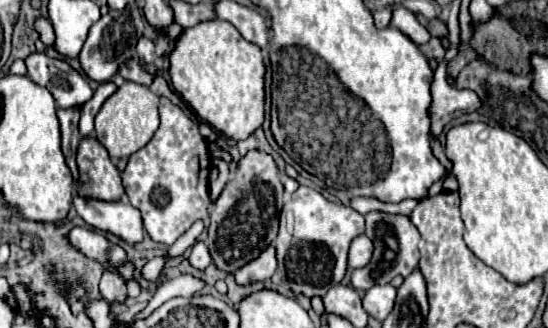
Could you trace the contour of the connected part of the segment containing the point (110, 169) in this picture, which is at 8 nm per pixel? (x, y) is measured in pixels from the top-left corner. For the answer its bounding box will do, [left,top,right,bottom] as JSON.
[77,136,123,200]

